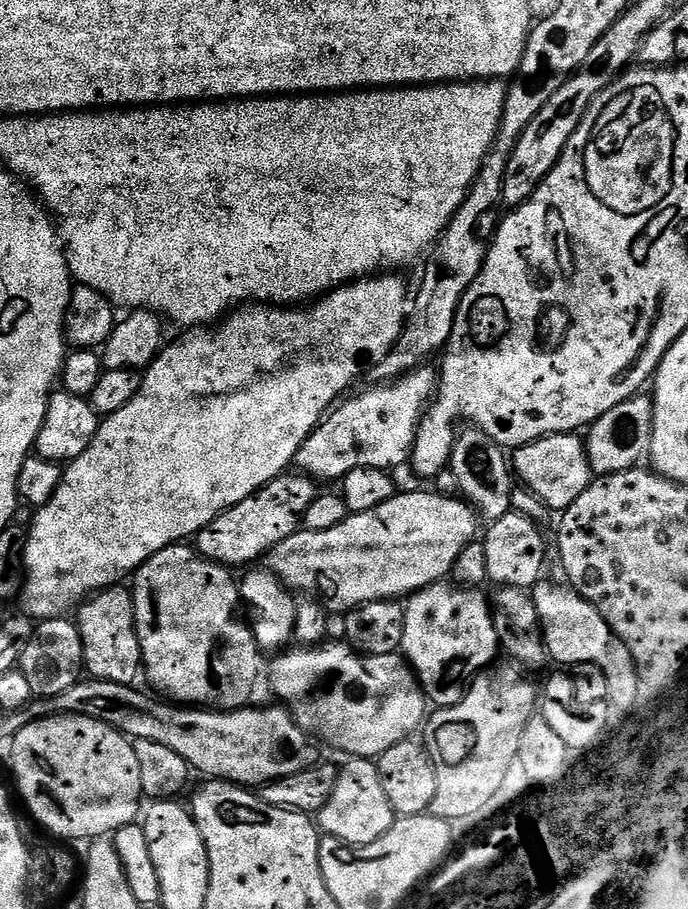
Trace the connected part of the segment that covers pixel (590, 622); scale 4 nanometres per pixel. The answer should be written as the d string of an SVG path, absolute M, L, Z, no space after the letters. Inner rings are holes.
M545 578L531 589L549 657L560 664L593 664L600 668L609 686L608 700L611 707L616 710L621 708L624 712L630 711L639 702L640 692L642 693L640 675L630 650L626 650L618 634L610 630L606 618L602 618L602 614L598 614L598 610L594 610L594 606L586 602L586 598L578 595L575 588L564 582L551 584L550 580Z

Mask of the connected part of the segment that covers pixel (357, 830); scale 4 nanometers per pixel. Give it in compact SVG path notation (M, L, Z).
M352 758L336 775L334 794L318 814L318 827L324 836L332 836L345 846L361 848L386 834L394 826L397 814L382 790L382 778L372 758Z

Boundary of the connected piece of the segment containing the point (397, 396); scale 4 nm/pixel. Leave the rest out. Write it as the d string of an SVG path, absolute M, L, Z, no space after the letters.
M421 366L383 386L372 386L376 388L368 388L365 392L358 393L357 396L349 395L343 403L333 407L308 435L306 442L302 442L294 461L295 467L303 475L311 476L317 482L323 482L323 480L340 482L346 474L350 474L350 470L362 470L363 468L393 470L392 468L398 467L399 464L407 465L416 441L420 419L424 416L430 401L435 397L438 387L437 369L430 367Z

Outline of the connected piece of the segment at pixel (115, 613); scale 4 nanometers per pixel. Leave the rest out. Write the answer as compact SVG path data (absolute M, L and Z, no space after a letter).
M124 586L106 588L79 605L79 612L78 627L82 634L87 675L93 680L135 685L136 679L142 676L142 657L131 591Z

